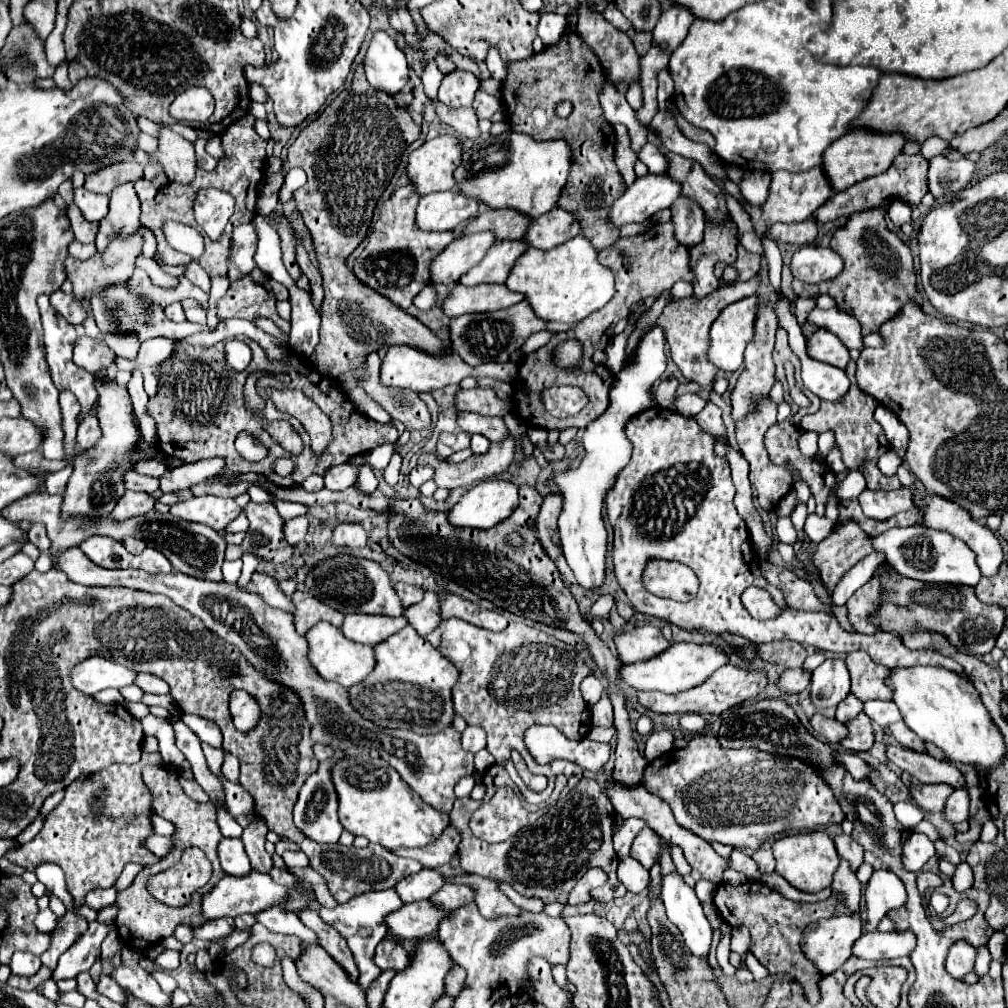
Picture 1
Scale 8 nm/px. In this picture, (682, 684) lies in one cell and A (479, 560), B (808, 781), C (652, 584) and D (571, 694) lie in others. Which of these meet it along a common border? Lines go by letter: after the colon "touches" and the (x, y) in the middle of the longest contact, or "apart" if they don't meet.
A: touches (620, 672)
B: apart
C: apart
D: apart

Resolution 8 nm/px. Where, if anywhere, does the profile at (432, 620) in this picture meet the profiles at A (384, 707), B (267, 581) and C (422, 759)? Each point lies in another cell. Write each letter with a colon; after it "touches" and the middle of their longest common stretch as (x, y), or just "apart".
A: touches (416, 631)
B: apart
C: apart

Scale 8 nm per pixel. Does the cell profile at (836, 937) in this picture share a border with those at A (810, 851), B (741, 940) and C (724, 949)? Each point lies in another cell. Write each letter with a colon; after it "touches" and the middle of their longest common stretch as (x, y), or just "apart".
A: apart
B: apart
C: apart

